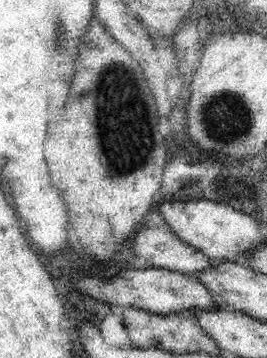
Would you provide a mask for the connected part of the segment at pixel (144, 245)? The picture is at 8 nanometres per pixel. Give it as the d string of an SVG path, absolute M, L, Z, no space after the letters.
M154 205L154 209L150 209L150 211L144 215L145 225L143 225L141 229L136 230L136 234L131 238L135 257L141 257L149 261L153 267L166 268L170 271L178 271L191 276L198 275L198 273L200 273L202 269L206 269L206 267L212 267L212 265L214 265L213 260L198 251L198 249L184 243L182 239L178 238L178 236L172 232L170 225L167 225L158 207L159 205Z

